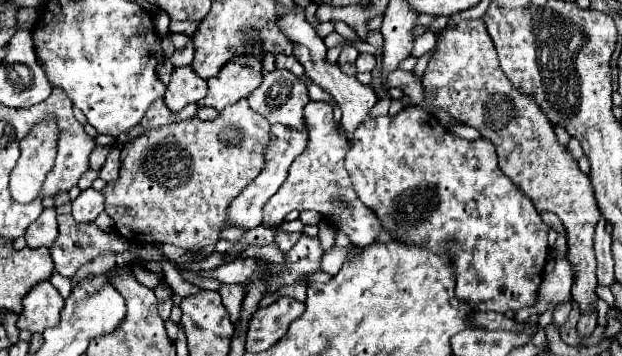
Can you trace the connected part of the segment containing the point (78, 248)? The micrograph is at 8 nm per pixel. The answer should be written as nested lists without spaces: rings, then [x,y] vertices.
[[[71,213],[67,215],[59,215],[57,217],[59,221],[59,237],[57,241],[51,245],[51,257],[53,257],[53,263],[55,263],[55,269],[63,275],[63,277],[73,277],[75,271],[93,261],[95,257],[103,255],[103,253],[123,253],[129,249],[129,241],[127,239],[121,239],[121,235],[117,233],[103,233],[95,223],[77,223],[73,219]]]

